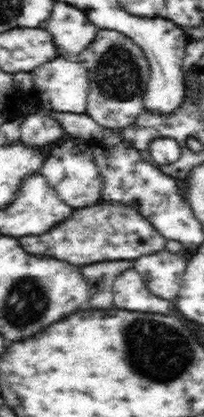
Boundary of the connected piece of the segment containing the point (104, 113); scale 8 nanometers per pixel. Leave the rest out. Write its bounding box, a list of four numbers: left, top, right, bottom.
[77,29,150,129]

